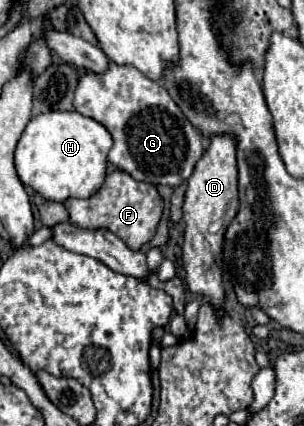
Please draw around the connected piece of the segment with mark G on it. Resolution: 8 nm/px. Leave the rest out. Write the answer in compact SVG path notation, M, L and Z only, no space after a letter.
M111 61L107 71L101 73L101 75L87 71L85 75L79 77L73 105L75 105L75 111L79 111L85 117L91 117L91 119L99 121L111 133L115 145L109 151L109 161L115 167L127 171L137 181L177 187L177 185L181 185L183 181L189 179L189 175L193 173L195 163L203 155L203 145L201 145L199 131L185 119L181 109L169 97L163 83L141 75L135 67L121 67L121 65Z

